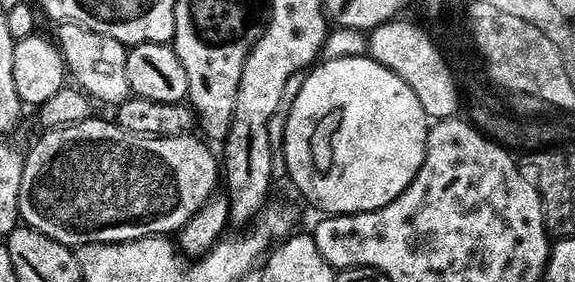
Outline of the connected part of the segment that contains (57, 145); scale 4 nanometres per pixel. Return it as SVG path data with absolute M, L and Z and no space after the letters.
M94 118L85 120L82 124L76 124L70 128L59 128L44 133L46 136L33 148L33 153L28 153L25 162L25 177L21 183L19 194L19 206L21 207L21 220L28 227L33 228L39 234L51 238L55 242L64 244L66 248L74 250L81 248L84 244L130 244L136 240L147 240L151 236L162 238L172 237L180 233L188 226L206 204L215 196L217 188L217 160L208 143L196 140L193 134L179 136L162 136L160 138L146 138L144 135L125 132L116 122L108 124L105 120Z

